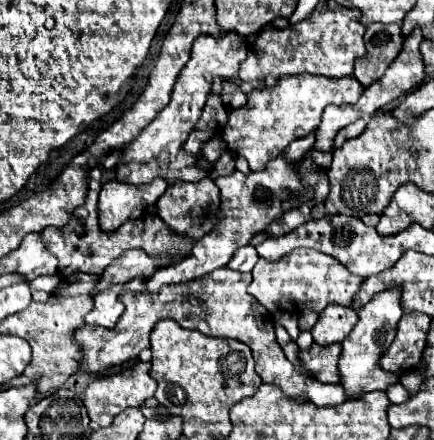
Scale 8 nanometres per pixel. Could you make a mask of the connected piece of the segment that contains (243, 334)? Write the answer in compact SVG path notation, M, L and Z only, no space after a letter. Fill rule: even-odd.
M218 268L216 272L210 272L208 276L204 276L200 280L194 280L188 284L164 286L160 290L160 294L156 294L156 296L152 296L150 292L124 294L122 302L124 302L126 310L112 330L96 332L100 328L92 328L88 324L82 324L80 328L74 330L74 340L78 342L78 346L82 350L80 370L84 370L88 374L100 374L112 366L120 366L128 360L138 358L138 354L150 346L148 336L150 336L150 330L154 328L154 324L158 320L172 318L182 328L198 330L198 332L202 332L206 336L214 336L214 338L234 338L234 340L248 344L250 350L254 352L256 374L262 378L262 382L280 386L286 396L302 396L316 406L342 404L344 400L348 400L348 396L340 384L322 384L316 378L298 372L296 366L284 356L282 348L276 344L272 314L254 296L250 296L246 292L250 282L252 282L252 274L234 272L230 268Z

